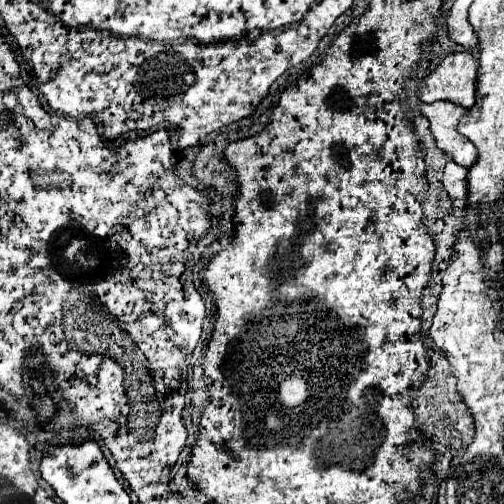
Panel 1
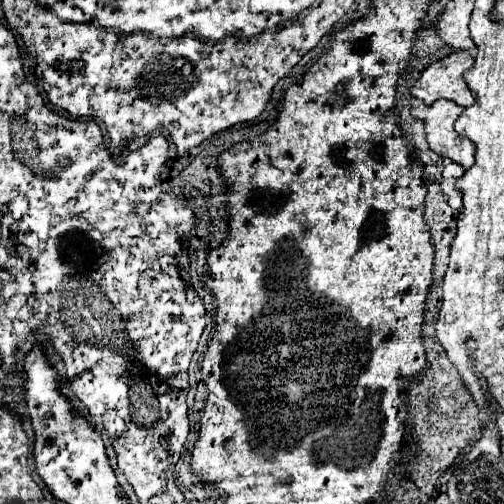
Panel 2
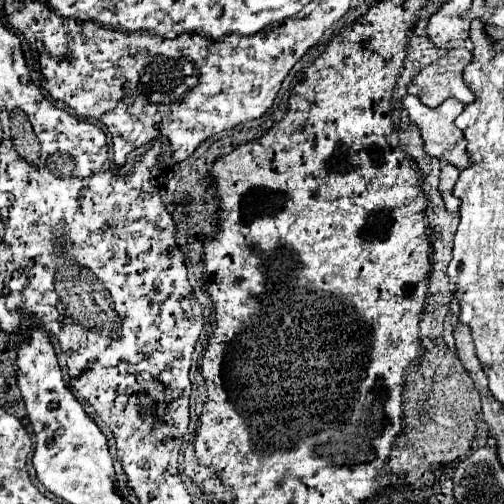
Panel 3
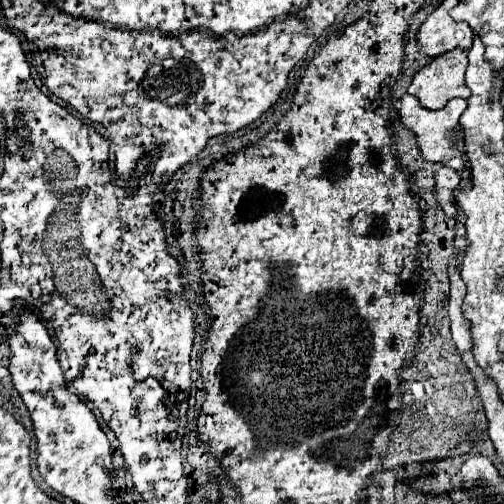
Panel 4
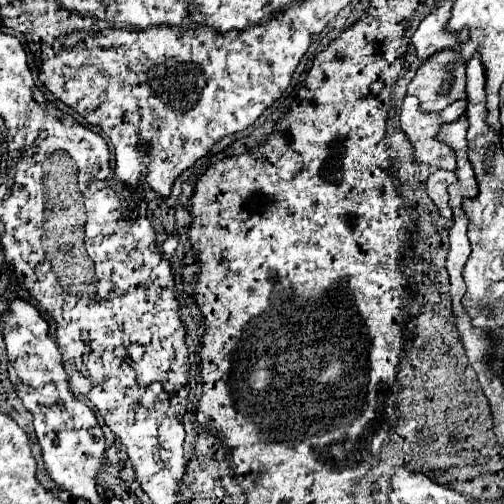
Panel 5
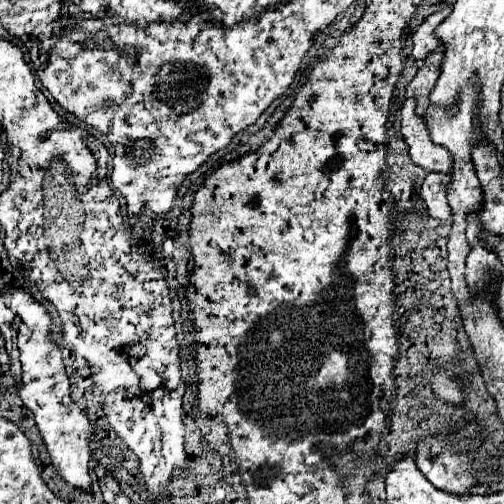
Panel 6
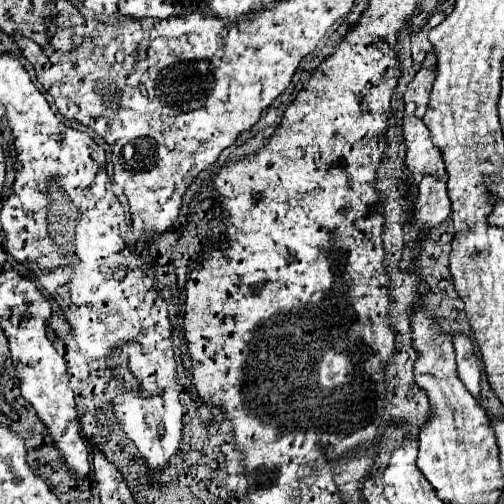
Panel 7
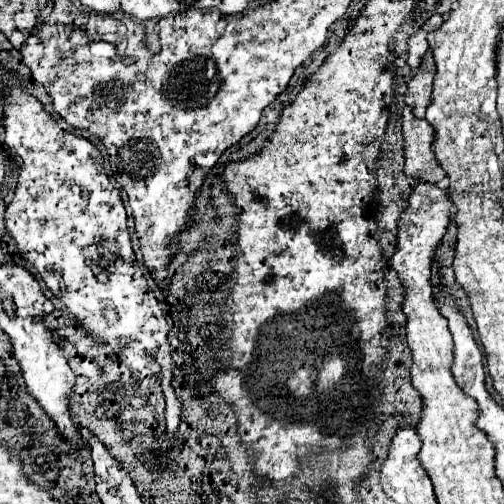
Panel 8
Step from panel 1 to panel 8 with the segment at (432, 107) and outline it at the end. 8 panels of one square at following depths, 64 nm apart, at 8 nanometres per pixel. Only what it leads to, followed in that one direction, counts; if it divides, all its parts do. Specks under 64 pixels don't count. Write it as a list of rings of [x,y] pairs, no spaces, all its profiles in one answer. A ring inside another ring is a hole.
[[[404,106],[402,112],[402,134],[404,134],[404,174],[424,180],[424,182],[440,182],[446,172],[442,170],[436,154],[432,150],[434,130],[426,120],[420,120],[412,114],[410,106]]]

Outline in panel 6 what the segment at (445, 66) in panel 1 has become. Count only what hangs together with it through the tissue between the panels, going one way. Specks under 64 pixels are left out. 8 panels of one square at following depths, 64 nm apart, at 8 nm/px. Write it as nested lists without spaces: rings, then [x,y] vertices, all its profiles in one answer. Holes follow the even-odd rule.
[[[432,52],[420,66],[414,80],[406,86],[406,96],[418,100],[418,106],[416,106],[418,116],[424,116],[430,108],[434,108],[430,102],[430,92],[436,86],[436,80],[442,72],[442,60],[444,60],[442,52]]]

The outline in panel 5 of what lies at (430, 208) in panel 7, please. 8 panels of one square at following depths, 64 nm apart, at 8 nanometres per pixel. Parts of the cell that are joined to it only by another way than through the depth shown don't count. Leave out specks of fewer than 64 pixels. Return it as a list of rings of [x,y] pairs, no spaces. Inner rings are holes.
[[[434,170],[428,178],[428,196],[434,200],[436,208],[440,210],[440,216],[450,218],[452,208],[448,206],[448,186],[456,184],[456,174],[448,170]]]

